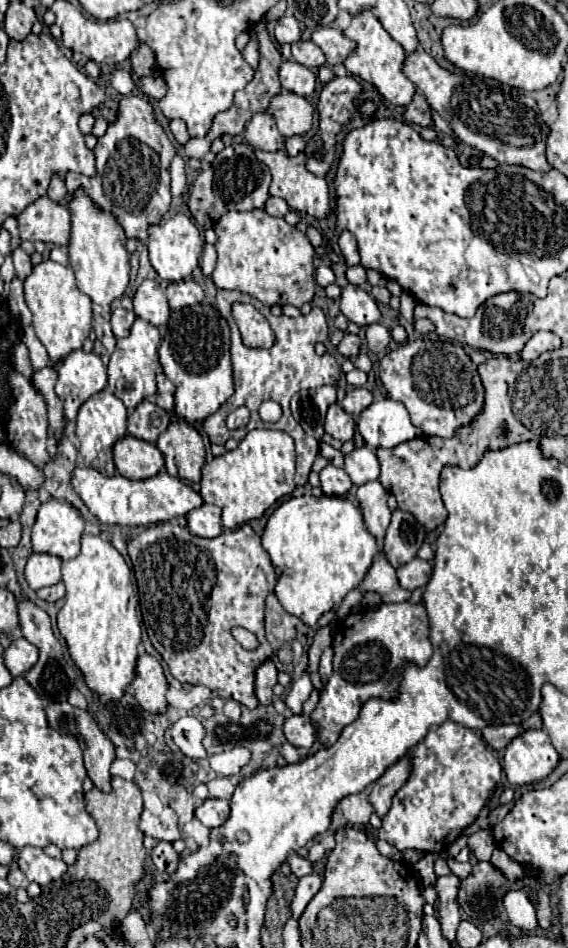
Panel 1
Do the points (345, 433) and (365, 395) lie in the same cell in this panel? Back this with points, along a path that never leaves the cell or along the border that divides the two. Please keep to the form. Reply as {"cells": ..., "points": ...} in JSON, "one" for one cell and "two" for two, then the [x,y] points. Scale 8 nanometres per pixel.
{"cells":"two","points":[[348,389],[341,405],[348,414],[357,418]]}

